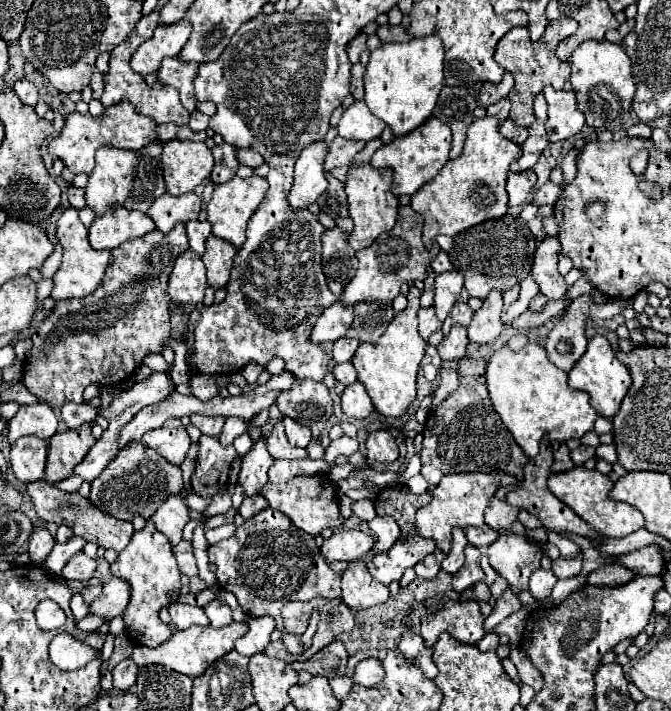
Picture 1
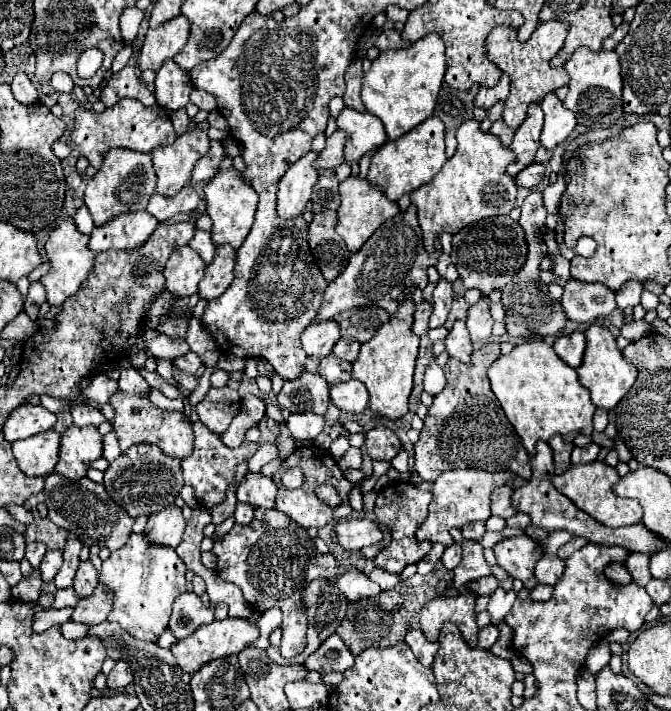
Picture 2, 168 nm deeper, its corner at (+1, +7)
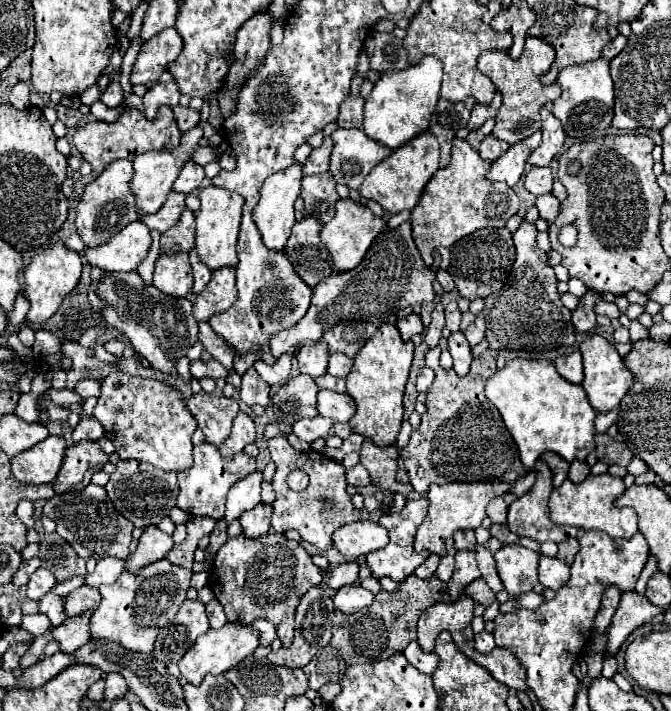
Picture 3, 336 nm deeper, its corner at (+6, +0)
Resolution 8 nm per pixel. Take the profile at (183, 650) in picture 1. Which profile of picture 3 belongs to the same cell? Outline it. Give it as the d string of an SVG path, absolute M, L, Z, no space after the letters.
M226 623L222 629L210 629L196 639L192 649L178 661L180 675L184 681L188 681L192 685L200 685L204 675L208 675L208 673L218 675L218 673L224 673L224 671L236 667L244 657L252 655L256 647L258 647L258 633L256 631L252 631L250 627L244 627L242 623L238 623L238 625Z

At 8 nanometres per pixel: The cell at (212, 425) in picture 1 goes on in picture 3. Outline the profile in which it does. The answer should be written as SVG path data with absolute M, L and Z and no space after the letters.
M220 389L206 393L194 393L186 401L188 409L192 411L198 427L204 431L208 443L220 445L228 435L234 417L238 415L238 401L232 397L224 397Z

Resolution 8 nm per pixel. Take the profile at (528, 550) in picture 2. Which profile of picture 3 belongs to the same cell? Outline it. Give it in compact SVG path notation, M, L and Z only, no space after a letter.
M504 545L494 553L498 575L504 583L504 589L514 597L538 583L538 559L540 553L524 549L522 545Z

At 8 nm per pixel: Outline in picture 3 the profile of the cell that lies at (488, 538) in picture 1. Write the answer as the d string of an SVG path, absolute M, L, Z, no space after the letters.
M472 529L456 531L456 533L454 533L454 543L456 543L456 549L476 549L474 531L472 531Z

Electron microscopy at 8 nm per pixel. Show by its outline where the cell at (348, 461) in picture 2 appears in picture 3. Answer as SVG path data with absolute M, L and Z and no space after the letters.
M360 463L346 471L346 481L355 487L370 485L370 475Z

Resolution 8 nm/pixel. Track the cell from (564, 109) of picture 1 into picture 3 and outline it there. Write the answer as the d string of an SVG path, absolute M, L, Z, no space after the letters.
M546 107L540 109L540 115L542 115L542 135L544 137L542 137L540 147L532 151L532 155L528 157L528 163L534 167L548 167L550 161L560 153L566 133L560 121Z

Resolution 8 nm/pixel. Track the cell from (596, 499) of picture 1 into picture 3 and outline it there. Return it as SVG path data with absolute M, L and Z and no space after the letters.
M588 475L582 483L572 483L566 479L558 489L552 489L550 495L550 517L558 525L574 525L586 531L604 531L612 539L628 539L638 531L638 515L628 507L614 507L614 499L624 491L624 481L614 475Z

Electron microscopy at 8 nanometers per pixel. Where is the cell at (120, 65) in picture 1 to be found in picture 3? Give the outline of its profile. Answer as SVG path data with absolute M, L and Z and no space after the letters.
M110 81L108 87L106 87L106 91L102 93L100 101L102 101L106 107L110 107L110 109L120 107L120 105L124 103L124 91L122 91L120 83L118 83L118 81Z

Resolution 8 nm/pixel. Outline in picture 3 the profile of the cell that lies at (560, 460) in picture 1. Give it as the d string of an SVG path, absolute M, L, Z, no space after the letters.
M544 453L542 459L548 463L550 471L552 471L552 477L554 477L554 487L560 487L562 481L568 477L568 467L570 463L566 459L562 459L560 455L556 453Z

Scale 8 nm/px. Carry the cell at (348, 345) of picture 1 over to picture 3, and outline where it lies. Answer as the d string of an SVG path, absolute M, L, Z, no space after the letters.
M336 351L336 353L330 355L328 373L330 373L330 375L336 375L336 377L346 377L346 375L350 373L350 369L352 369L352 363L354 363L354 361L352 361L348 355Z

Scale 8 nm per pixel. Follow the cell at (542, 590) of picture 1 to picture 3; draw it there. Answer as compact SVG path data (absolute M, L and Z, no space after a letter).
M540 557L540 567L538 567L538 577L540 583L546 589L560 589L568 579L570 579L570 567L556 559L556 557Z

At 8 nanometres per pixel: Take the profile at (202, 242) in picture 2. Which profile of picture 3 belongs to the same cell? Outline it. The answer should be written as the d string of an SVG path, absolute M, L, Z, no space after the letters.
M196 249L190 251L190 265L192 265L192 275L194 275L194 287L192 287L192 293L200 293L206 283L210 281L210 269L204 267L204 263L200 263L200 257L196 255Z

